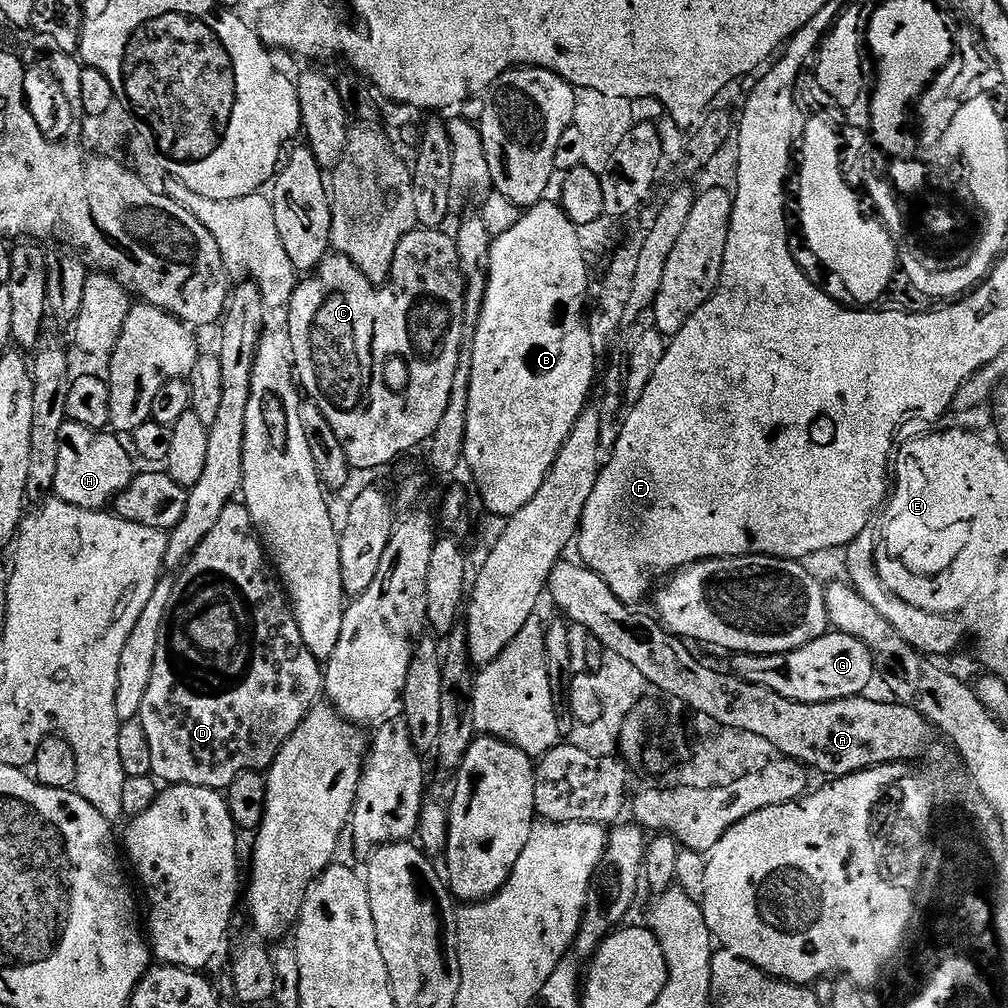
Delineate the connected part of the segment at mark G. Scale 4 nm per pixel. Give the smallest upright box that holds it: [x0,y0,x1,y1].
[731,630,878,704]

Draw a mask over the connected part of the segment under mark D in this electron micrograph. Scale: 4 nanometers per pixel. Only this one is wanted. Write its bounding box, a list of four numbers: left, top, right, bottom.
[138,502,324,790]

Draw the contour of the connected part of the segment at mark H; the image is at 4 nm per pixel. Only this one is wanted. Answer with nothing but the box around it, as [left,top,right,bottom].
[55,422,134,509]

